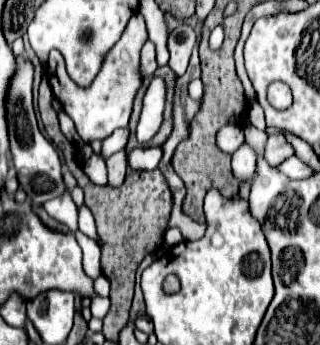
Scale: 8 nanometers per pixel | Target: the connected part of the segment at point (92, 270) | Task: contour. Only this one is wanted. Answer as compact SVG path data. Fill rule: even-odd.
M75 232L75 236L77 236L77 242L83 250L83 270L87 272L87 276L91 276L91 278L103 276L103 272L101 272L101 250L99 250L97 242L87 238L83 232Z

